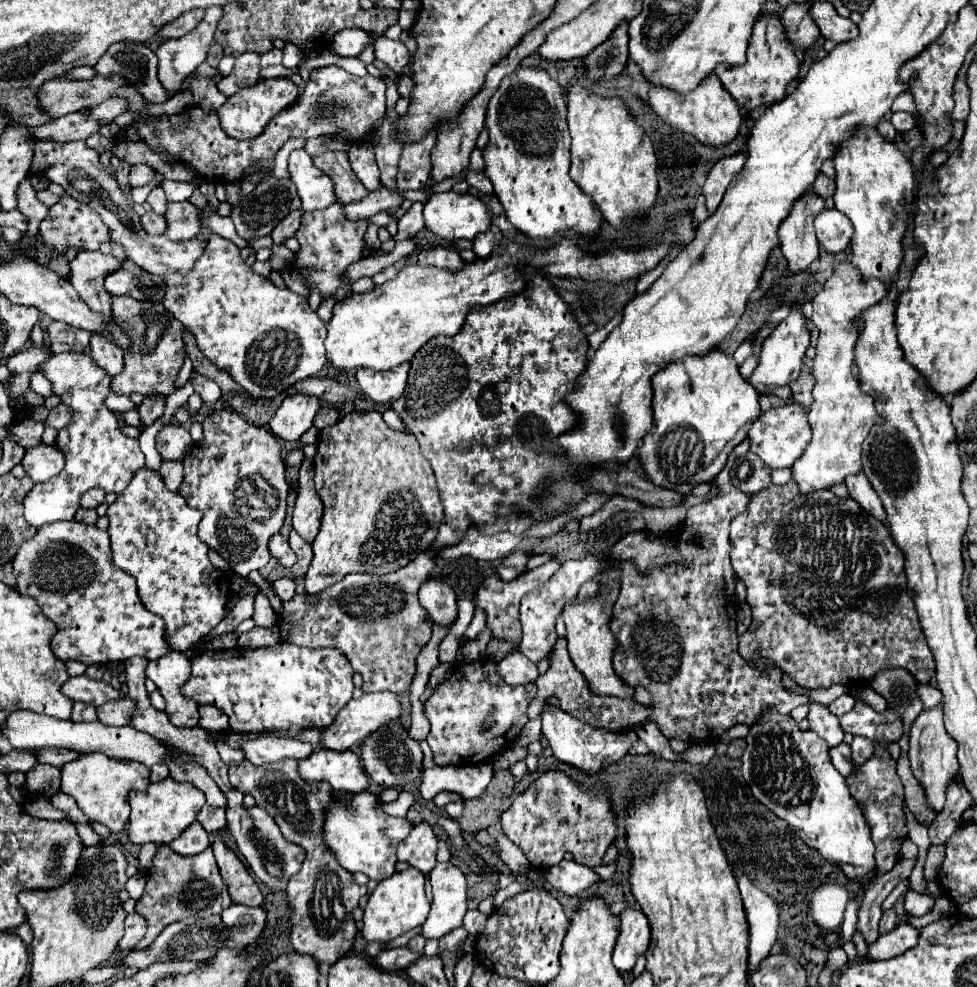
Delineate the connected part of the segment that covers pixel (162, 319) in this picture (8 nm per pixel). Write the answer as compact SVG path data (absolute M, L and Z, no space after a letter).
M115 296L111 310L113 310L115 322L131 336L135 346L133 354L125 354L123 374L111 380L111 390L125 396L133 392L139 392L145 396L155 396L155 394L169 396L171 392L177 392L173 382L177 378L177 372L183 366L185 346L181 336L185 332L185 326L179 324L179 320L175 320L175 316L171 316L161 304L155 304L149 300Z

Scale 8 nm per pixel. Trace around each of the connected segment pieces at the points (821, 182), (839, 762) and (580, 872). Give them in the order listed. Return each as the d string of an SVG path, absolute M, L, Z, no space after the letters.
M821 172L821 174L817 176L817 180L815 180L815 192L817 192L823 200L831 198L833 192L835 192L835 182L833 182L833 178L829 178L829 176L825 176L825 174Z
M839 744L837 748L831 748L831 758L833 758L833 766L847 778L847 776L851 776L855 770L857 770L857 766L855 766L855 762L853 762L853 758L851 758L851 748L847 746L847 744Z
M563 860L545 872L547 886L567 894L567 896L579 896L583 890L587 890L591 884L595 884L599 876L589 868L581 866L577 862Z

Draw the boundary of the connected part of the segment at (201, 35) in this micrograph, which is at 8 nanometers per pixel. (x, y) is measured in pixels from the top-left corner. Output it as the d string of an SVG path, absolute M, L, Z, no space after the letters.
M207 8L205 18L193 32L189 32L183 38L165 40L159 46L157 50L159 80L167 92L171 94L181 92L183 80L189 74L193 74L199 64L203 64L221 16L223 16L221 8Z

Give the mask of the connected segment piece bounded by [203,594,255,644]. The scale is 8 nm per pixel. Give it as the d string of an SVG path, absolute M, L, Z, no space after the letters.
M243 594L239 598L239 602L229 610L229 614L215 626L215 632L211 632L211 636L203 638L203 644L213 640L213 636L223 636L227 632L233 632L243 620L251 618L251 614L253 614L253 598L255 598L253 594Z

